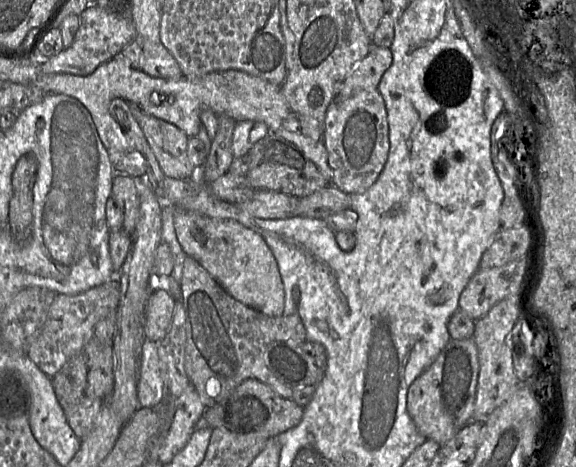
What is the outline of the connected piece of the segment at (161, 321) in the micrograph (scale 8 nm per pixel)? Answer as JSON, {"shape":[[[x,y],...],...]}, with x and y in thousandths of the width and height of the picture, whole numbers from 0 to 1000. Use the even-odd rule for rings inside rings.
{"shape":[[[283,619],[262,627],[252,677],[252,724],[276,734],[292,713],[306,655],[302,636]]]}

